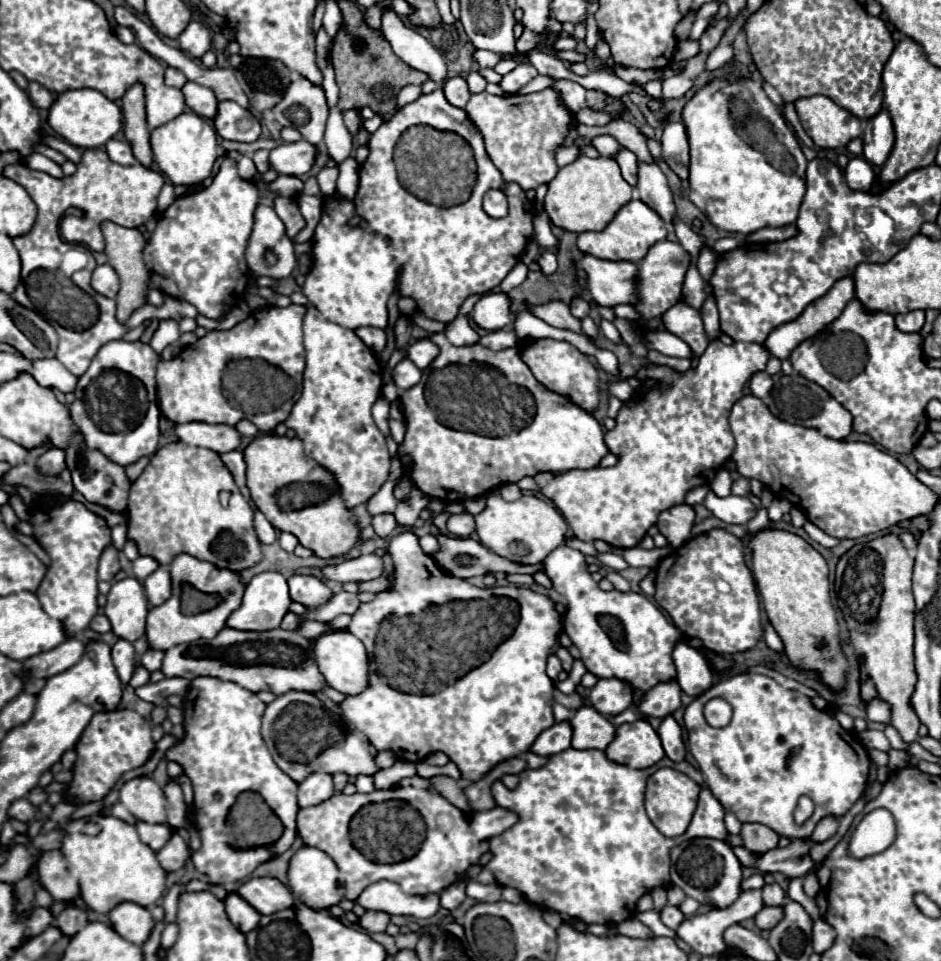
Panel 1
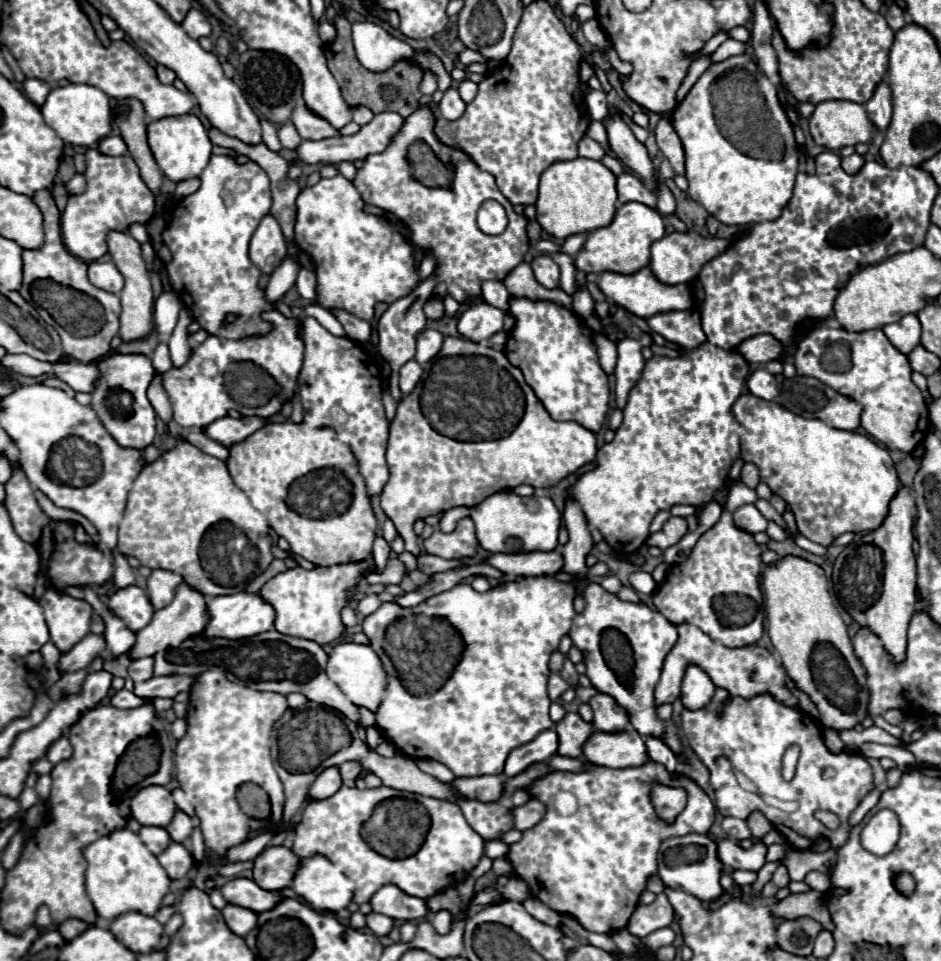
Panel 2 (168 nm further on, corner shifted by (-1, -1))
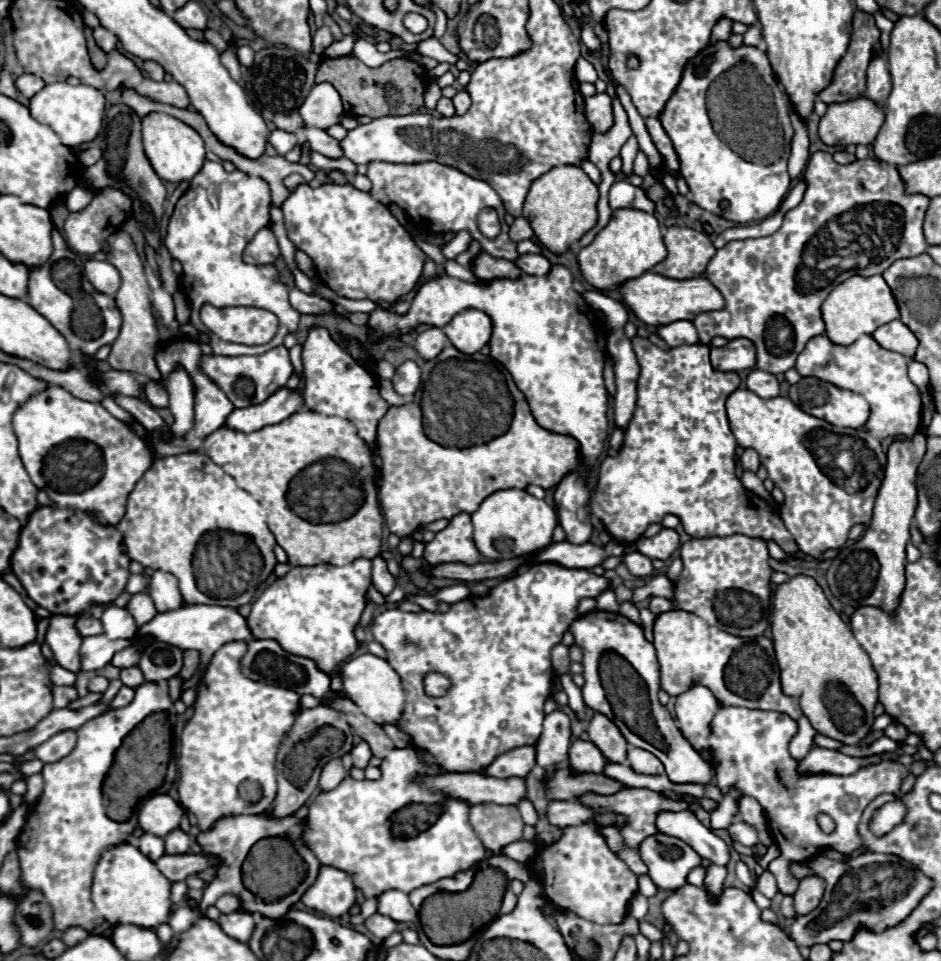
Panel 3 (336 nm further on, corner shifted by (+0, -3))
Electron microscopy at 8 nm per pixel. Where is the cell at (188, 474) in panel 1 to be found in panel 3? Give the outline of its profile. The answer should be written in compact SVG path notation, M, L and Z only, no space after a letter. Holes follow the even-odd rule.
M199 451L155 459L131 491L127 513L117 529L121 531L127 553L133 561L139 561L143 567L169 571L179 579L179 591L187 605L245 605L253 599L257 585L273 571L277 563L273 553L277 541L261 515L261 505L249 493L239 489L235 481L225 475L221 467L217 467L205 453Z

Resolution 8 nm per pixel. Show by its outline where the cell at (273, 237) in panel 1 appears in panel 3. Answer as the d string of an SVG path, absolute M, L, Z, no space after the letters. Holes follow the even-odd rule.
M263 227L255 233L255 237L247 243L243 261L253 265L269 265L279 257L279 245L271 231L271 227Z

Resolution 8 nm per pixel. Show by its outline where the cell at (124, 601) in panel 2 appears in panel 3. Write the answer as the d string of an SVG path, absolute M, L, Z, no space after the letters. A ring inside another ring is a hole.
M147 593L131 595L131 599L127 603L127 611L133 615L137 627L143 627L145 623L149 623L157 615L157 609L155 609L155 605Z

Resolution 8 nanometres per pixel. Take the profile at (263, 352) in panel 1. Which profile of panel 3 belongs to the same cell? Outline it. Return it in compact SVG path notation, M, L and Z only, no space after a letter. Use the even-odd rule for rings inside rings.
M279 345L263 355L239 355L239 357L205 355L203 371L225 391L225 395L235 407L249 407L263 403L275 391L283 389L287 379L293 375L293 365L289 359L289 349L285 345Z

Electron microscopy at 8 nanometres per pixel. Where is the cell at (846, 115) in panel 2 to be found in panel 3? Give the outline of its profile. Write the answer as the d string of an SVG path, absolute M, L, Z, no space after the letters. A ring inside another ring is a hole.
M859 97L849 103L831 103L819 121L819 137L829 147L871 145L883 121L883 109L867 97Z

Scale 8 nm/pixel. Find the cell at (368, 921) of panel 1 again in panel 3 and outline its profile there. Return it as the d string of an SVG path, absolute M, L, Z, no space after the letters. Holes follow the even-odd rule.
M375 913L375 915L371 915L371 917L365 921L365 927L367 927L375 937L385 939L385 937L389 937L389 935L397 929L397 923L395 923L393 919L385 917L385 915Z

